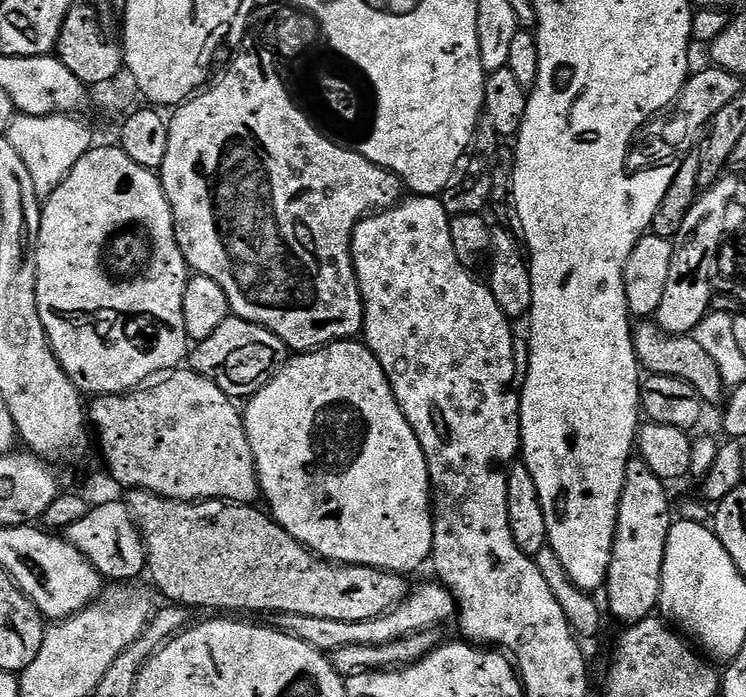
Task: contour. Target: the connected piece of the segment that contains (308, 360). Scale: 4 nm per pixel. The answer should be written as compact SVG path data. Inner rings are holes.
M359 339L339 340L325 348L315 348L313 352L302 352L280 365L261 383L254 395L247 397L243 405L244 429L250 450L254 454L256 473L260 475L262 500L265 500L267 511L272 519L293 536L299 544L305 544L314 555L334 564L357 564L367 568L377 568L383 572L409 574L416 572L423 564L429 563L434 542L432 529L432 489L428 483L428 463L422 454L422 446L406 422L406 414L398 406L390 390L390 382L367 344Z

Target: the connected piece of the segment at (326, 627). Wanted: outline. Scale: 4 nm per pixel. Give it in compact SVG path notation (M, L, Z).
M439 582L420 584L409 591L408 596L391 612L366 622L333 622L331 618L309 618L306 614L279 614L275 617L275 627L280 631L314 646L314 650L331 654L342 650L342 646L386 646L386 642L398 642L410 634L430 632L439 629L448 619L457 615L456 599L450 590Z

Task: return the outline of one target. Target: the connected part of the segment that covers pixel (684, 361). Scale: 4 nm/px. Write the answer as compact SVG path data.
M640 322L632 329L632 341L638 362L645 373L666 378L682 378L682 382L690 382L690 386L694 386L705 405L719 405L725 399L726 389L722 374L718 374L718 366L714 366L710 354L706 354L695 335L670 336L661 332L654 322Z

